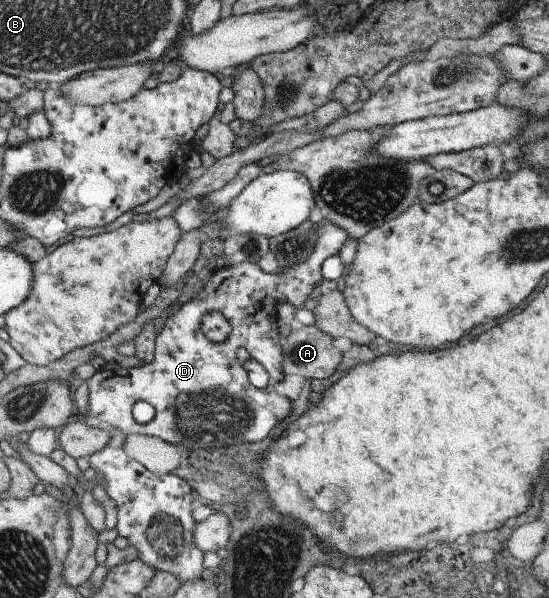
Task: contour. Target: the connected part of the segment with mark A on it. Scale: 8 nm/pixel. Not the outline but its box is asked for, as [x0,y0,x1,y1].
[282,325,344,379]

